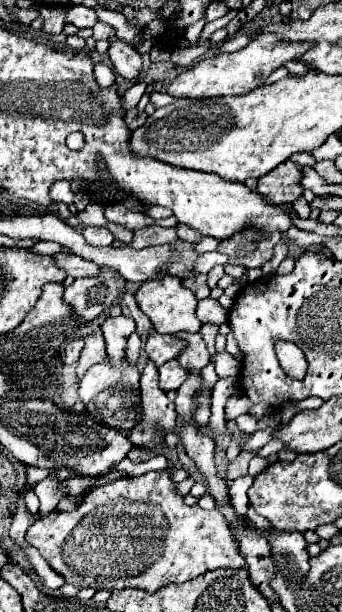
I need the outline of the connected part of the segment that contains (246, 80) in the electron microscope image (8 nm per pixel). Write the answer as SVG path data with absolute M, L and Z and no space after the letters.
M262 33L236 53L220 53L216 57L194 63L194 67L180 73L180 77L168 87L168 93L174 97L188 97L188 99L202 99L216 95L244 95L256 87L262 87L266 77L274 69L282 67L286 61L298 61L298 55L302 55L306 47L310 47L310 43L286 43L276 35Z

